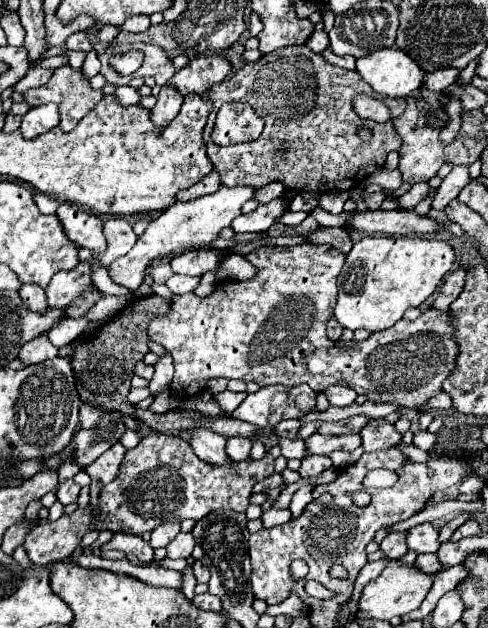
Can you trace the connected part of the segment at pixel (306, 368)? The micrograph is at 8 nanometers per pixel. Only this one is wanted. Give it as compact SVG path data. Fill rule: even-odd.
M294 245L294 247L258 247L244 255L258 271L248 281L220 281L212 295L200 299L194 293L174 295L170 311L158 315L148 325L150 341L164 345L174 357L174 379L170 389L180 398L201 393L212 377L256 381L260 387L286 385L296 387L308 383L316 393L330 385L348 385L358 395L368 395L374 403L394 403L416 409L428 397L442 391L442 381L454 369L458 347L454 345L454 329L450 313L438 317L434 309L426 309L416 321L398 321L386 333L372 333L366 341L352 349L340 341L332 343L326 332L328 315L336 302L336 279L342 271L344 253L330 245Z

